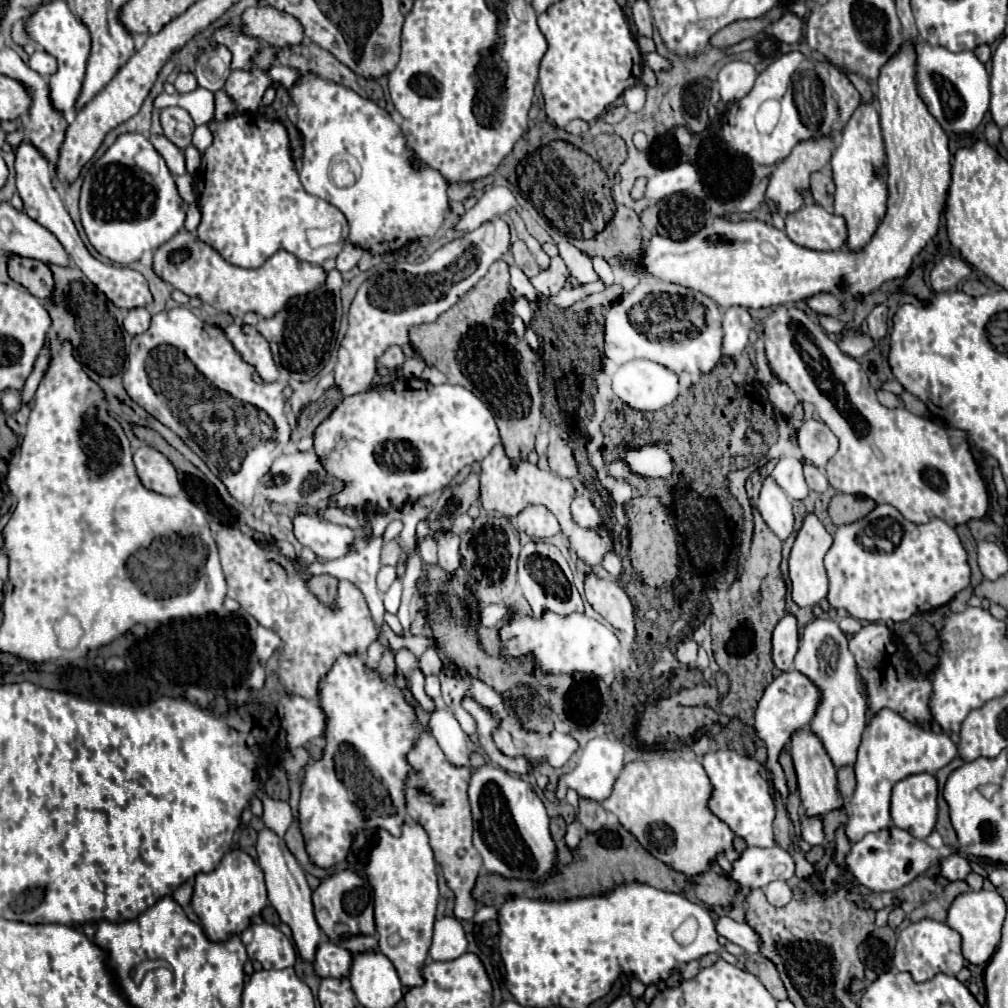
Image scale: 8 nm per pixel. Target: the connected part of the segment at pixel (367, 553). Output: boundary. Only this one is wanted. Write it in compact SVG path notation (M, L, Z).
M382 537L372 539L368 545L360 547L356 553L348 553L344 557L338 557L334 561L325 563L306 563L297 560L300 570L307 575L330 574L336 579L346 579L354 583L366 597L368 609L372 613L372 619L380 627L384 621L384 603L376 589L376 573L380 571L380 549L384 541Z

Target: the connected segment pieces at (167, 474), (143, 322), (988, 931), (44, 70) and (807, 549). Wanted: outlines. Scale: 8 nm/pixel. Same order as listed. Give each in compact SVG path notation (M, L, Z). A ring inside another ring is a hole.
M142 445L134 453L134 465L136 465L136 473L146 489L166 495L166 497L174 497L180 491L180 479L178 479L176 469L154 447Z
M144 307L130 309L126 313L126 317L124 317L124 329L128 329L130 335L140 335L140 333L144 333L148 329L150 319L152 319L152 315Z
M968 891L954 899L948 909L948 925L962 937L962 955L972 965L986 965L1000 943L1000 929L1006 917L1006 903L996 891Z
M36 49L30 55L30 69L40 73L42 77L50 77L56 71L56 57L52 57L50 53L46 53L44 49Z
M808 513L796 535L796 541L792 545L790 559L788 559L788 571L790 571L790 581L792 581L792 601L798 607L814 607L818 605L818 601L826 597L828 577L826 577L826 569L822 561L830 545L832 545L832 535L824 529L822 521L814 513Z

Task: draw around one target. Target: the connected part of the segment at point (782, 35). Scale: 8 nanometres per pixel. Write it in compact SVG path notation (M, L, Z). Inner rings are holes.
M786 11L776 23L772 23L774 37L784 43L796 43L802 37L802 31L804 31L804 19L800 19L792 11Z

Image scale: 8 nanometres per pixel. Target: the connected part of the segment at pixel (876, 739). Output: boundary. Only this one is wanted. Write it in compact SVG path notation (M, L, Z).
M882 709L874 715L864 731L862 745L858 749L856 781L858 787L850 799L852 817L846 823L846 835L850 843L860 841L864 833L880 831L890 825L890 793L892 787L914 773L936 773L956 757L956 745L946 733L932 733L916 723L904 721L898 713Z

